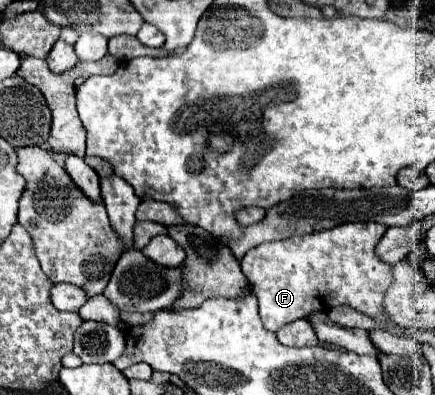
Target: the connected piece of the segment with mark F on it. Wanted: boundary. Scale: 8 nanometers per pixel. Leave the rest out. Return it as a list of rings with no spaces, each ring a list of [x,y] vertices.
[[[348,222],[330,230],[296,234],[280,242],[266,242],[258,248],[252,248],[240,262],[242,272],[252,284],[252,294],[260,300],[260,318],[264,328],[270,332],[278,332],[286,324],[292,324],[294,320],[300,320],[310,312],[322,312],[336,306],[350,306],[372,320],[390,322],[384,312],[384,296],[392,284],[391,265],[382,262],[375,254],[376,244],[384,236],[384,232],[386,226],[376,222]]]

